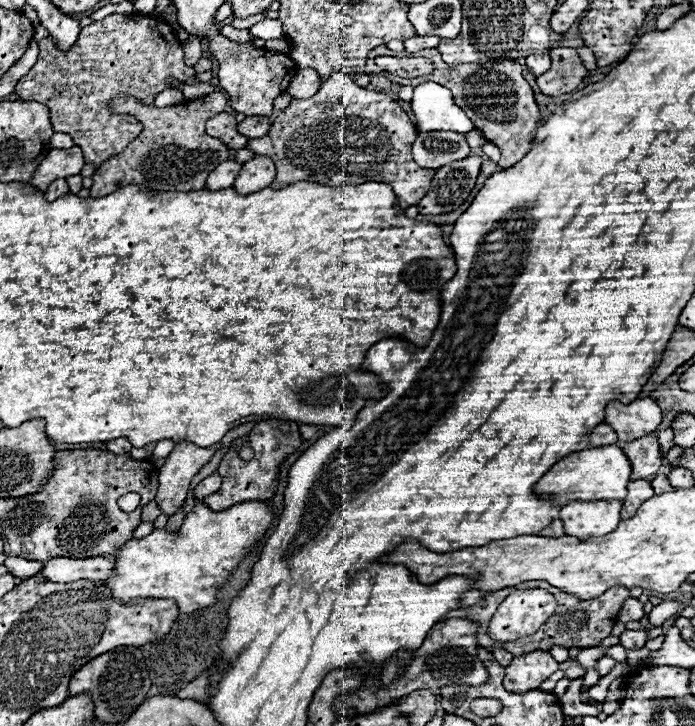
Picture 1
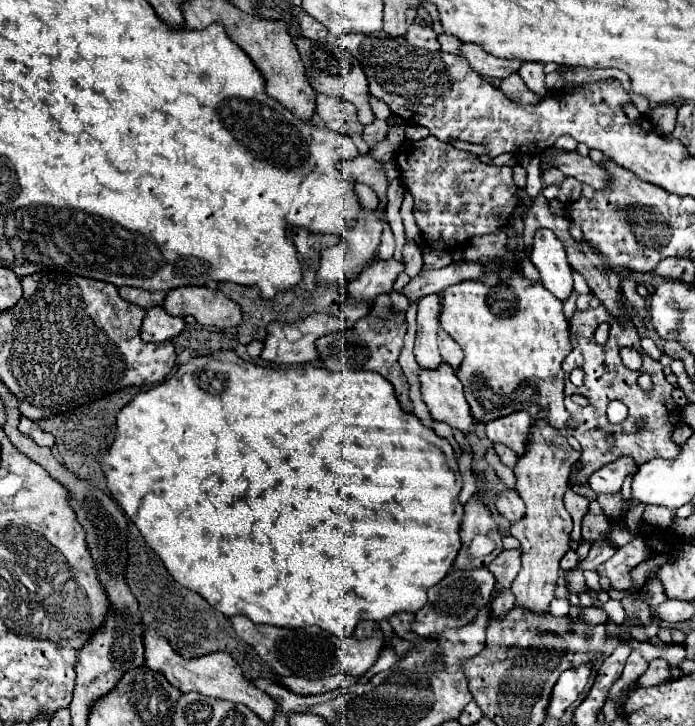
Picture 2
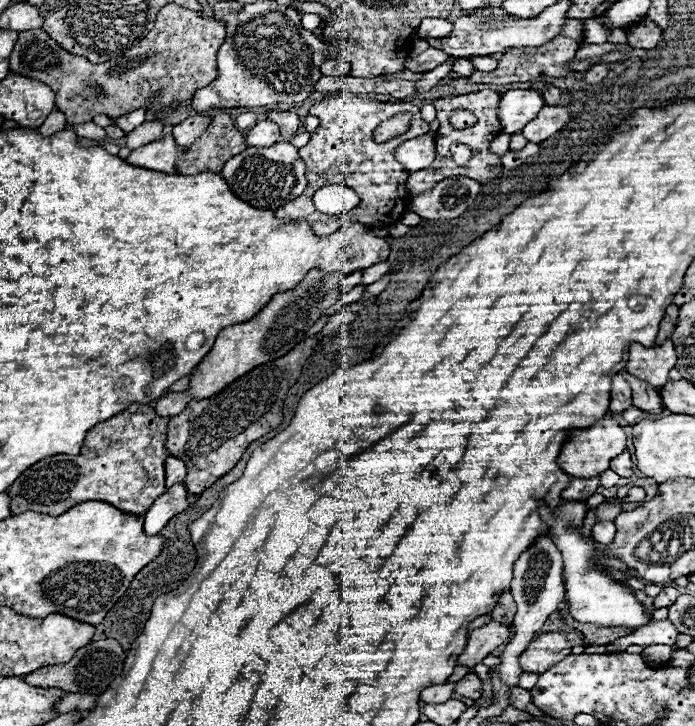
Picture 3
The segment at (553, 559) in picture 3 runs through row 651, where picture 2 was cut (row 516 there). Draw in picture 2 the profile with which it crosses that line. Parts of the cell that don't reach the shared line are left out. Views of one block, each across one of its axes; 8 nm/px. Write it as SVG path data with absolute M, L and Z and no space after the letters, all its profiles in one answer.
M506 490L506 492L500 492L496 500L496 510L510 522L516 522L520 520L520 516L524 516L524 502L520 500L516 490Z

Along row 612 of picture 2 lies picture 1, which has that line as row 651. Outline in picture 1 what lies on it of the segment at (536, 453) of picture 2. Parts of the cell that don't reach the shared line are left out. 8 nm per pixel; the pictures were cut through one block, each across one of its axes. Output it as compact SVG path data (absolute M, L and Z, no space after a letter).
M536 650L532 654L516 656L506 668L504 688L516 694L540 690L540 684L556 670L558 670L558 662L548 652Z

